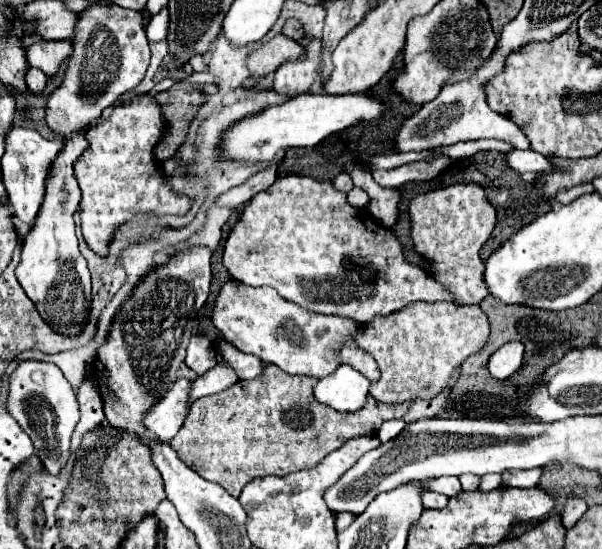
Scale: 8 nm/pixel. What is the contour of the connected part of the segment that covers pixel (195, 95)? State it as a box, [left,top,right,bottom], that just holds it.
[154,82,204,162]

